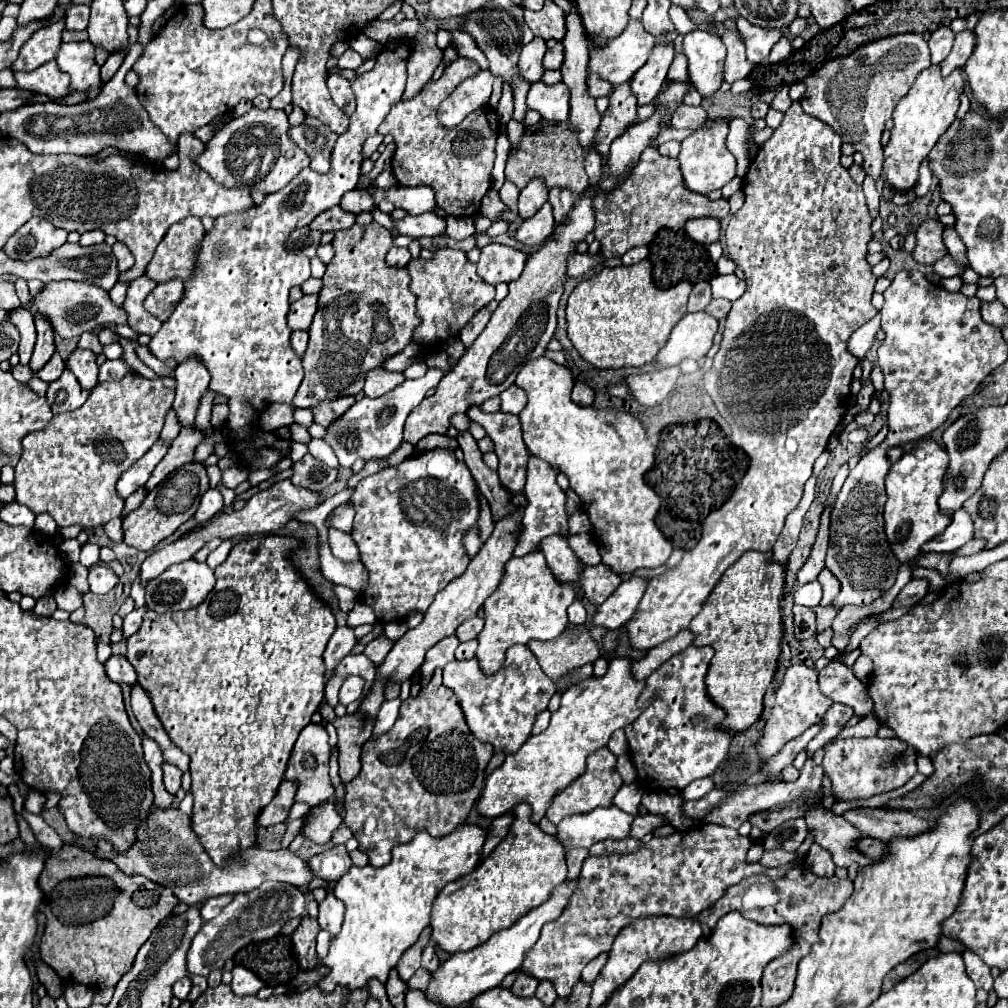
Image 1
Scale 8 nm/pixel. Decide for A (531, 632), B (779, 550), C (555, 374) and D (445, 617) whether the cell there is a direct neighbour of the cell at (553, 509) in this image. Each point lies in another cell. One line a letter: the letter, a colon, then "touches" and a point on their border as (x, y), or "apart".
A: touches (524, 555)
B: apart
C: touches (546, 461)
D: touches (518, 533)

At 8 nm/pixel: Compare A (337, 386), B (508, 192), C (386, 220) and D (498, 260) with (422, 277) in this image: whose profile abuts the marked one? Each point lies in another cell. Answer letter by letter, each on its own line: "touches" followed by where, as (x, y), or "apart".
A: touches (416, 303)
B: apart
C: apart
D: touches (481, 277)

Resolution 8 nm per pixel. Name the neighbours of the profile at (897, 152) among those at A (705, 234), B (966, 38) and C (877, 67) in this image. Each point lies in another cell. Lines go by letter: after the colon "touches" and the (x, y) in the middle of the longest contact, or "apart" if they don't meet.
A: apart
B: touches (950, 73)
C: touches (909, 90)

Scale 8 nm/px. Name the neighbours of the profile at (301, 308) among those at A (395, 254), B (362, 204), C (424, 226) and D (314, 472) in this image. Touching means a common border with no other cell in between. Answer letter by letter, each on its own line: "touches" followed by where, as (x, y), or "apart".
A: apart
B: apart
C: apart
D: apart

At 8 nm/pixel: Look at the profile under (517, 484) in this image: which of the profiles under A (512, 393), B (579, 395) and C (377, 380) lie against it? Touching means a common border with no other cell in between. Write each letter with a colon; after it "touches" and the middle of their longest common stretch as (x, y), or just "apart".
A: touches (509, 413)
B: apart
C: apart

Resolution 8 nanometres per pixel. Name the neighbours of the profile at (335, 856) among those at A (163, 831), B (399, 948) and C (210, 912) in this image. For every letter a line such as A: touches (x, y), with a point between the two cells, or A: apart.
A: touches (309, 868)
B: touches (344, 873)
C: apart

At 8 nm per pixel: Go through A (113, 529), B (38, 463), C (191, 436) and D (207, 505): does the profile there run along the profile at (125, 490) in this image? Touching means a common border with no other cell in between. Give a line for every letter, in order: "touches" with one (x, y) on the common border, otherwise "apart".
A: apart
B: touches (129, 467)
C: touches (156, 465)
D: apart

